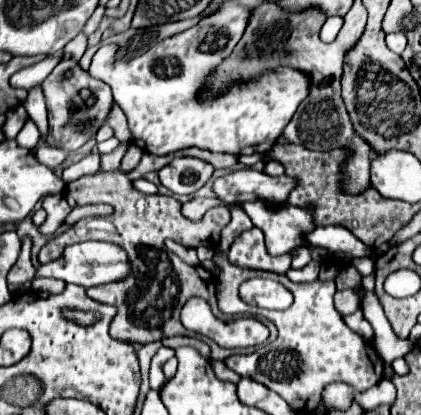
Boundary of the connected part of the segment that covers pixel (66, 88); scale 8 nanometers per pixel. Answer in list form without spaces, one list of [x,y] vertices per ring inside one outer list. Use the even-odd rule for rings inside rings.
[[[64,58],[52,74],[42,82],[42,92],[48,106],[48,120],[50,120],[50,134],[48,144],[62,148],[66,152],[78,150],[86,144],[92,136],[96,136],[98,128],[106,122],[108,112],[114,104],[112,88],[102,80],[92,78],[86,70],[80,68],[78,62]]]

